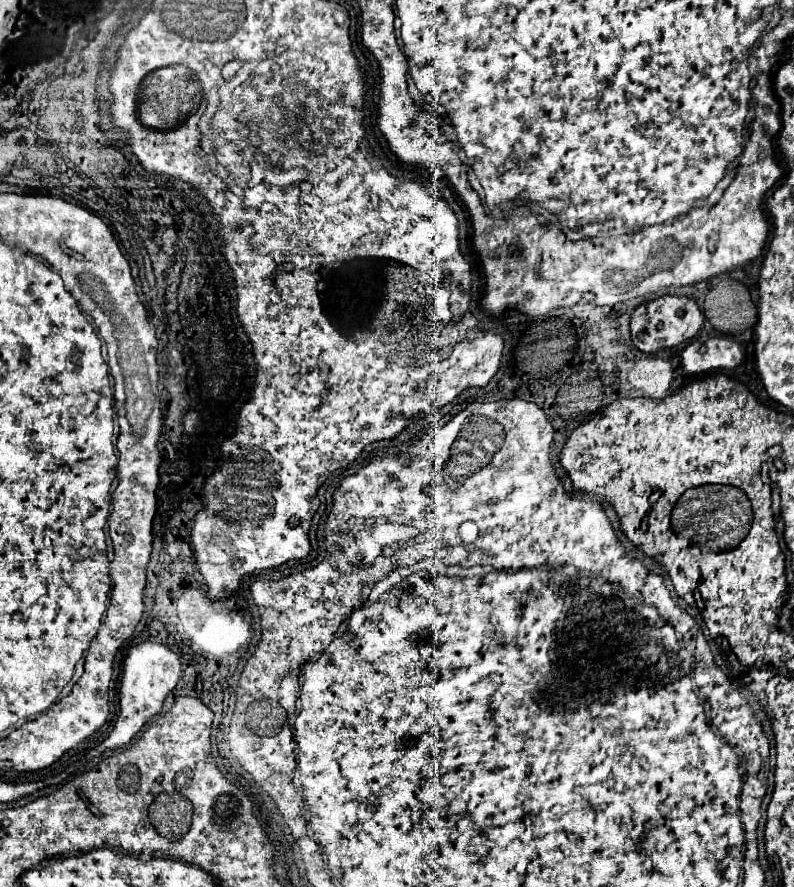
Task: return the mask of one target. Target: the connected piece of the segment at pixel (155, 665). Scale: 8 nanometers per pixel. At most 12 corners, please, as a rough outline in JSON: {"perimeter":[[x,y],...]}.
{"perimeter":[[142,642],[123,661],[119,712],[86,760],[128,744],[182,676],[168,646]]}

